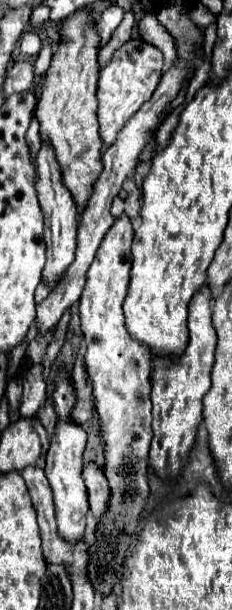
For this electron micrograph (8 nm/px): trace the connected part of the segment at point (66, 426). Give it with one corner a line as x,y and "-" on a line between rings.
59,367
55,377
53,377
55,389
53,389
53,407
57,413
57,425
55,425
55,433
51,439
51,447
47,451
47,459
45,459
45,475
51,483
53,495
55,495
55,515
57,515
57,525
59,525
59,533
63,539
77,543
79,539
83,539
85,533
85,515
89,511
89,503
87,503
87,489
83,485
83,451
87,445
87,433
81,427
81,423
71,421
71,409
77,401
77,393
73,387
73,377
71,371
67,367

